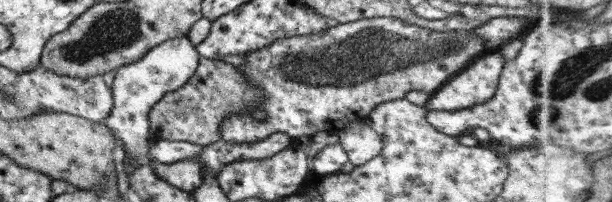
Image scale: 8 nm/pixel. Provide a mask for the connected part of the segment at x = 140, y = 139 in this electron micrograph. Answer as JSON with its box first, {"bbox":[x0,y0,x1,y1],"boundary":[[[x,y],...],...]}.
{"bbox":[103,37,202,164],"boundary":[[[188,37],[174,38],[153,47],[138,61],[119,67],[115,70],[114,81],[111,86],[113,107],[103,123],[110,129],[117,139],[122,140],[126,157],[140,164],[147,164],[149,160],[156,160],[163,164],[182,160],[198,160],[202,145],[187,141],[156,140],[150,143],[151,129],[149,114],[155,103],[164,97],[165,93],[174,91],[188,83],[198,68],[201,55]]]}

